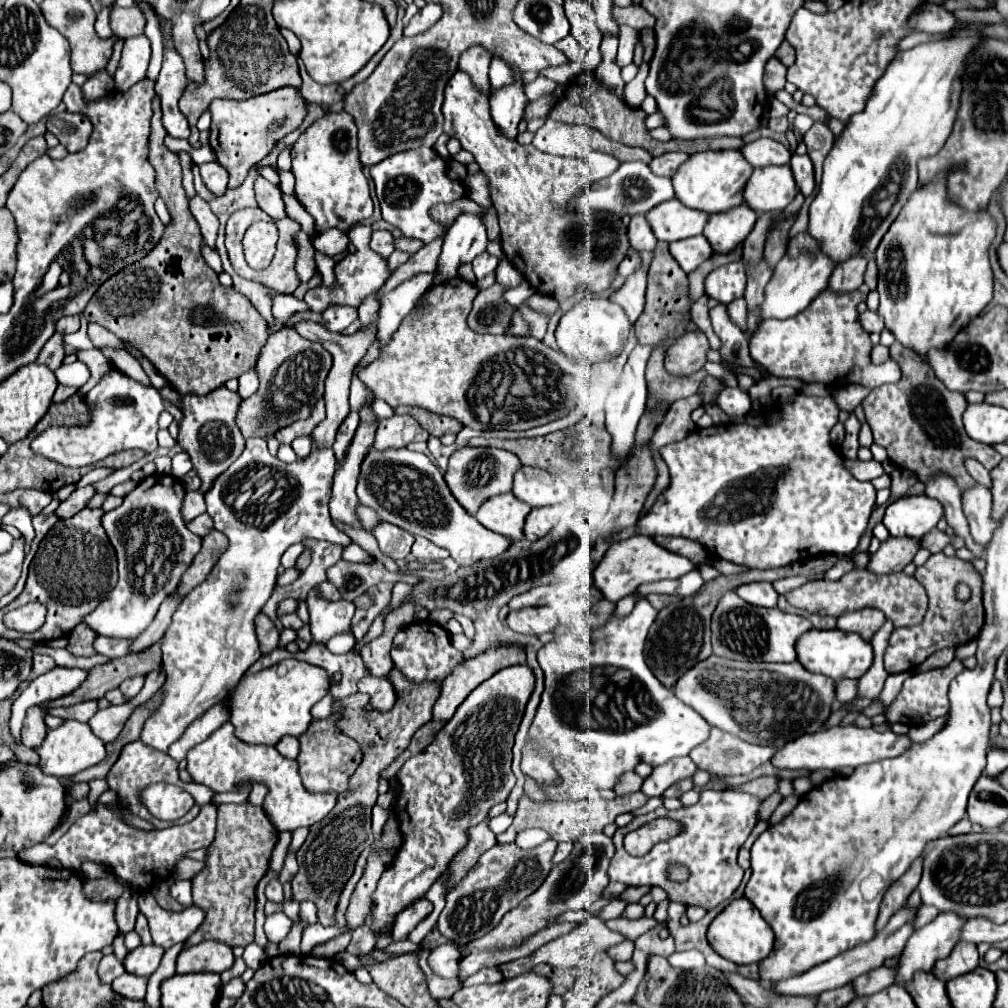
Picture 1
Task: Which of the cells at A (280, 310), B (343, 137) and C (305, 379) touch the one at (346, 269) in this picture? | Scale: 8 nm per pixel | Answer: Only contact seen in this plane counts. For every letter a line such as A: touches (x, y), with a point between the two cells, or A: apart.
A: touches (306, 304)
B: touches (354, 225)
C: apart

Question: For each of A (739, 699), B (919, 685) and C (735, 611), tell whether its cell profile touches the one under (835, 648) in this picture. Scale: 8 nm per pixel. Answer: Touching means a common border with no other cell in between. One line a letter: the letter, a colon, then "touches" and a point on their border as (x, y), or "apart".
A: touches (815, 672)
B: apart
C: touches (798, 639)

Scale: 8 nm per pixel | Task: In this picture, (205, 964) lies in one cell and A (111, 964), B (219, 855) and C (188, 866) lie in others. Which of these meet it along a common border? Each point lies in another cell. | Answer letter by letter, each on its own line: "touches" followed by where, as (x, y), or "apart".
A: apart
B: touches (210, 940)
C: apart

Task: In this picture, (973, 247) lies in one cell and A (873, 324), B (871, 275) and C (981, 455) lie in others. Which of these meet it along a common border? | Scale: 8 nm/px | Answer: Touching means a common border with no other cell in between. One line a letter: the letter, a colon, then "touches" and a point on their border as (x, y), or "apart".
A: touches (882, 318)
B: touches (878, 271)
C: touches (912, 350)

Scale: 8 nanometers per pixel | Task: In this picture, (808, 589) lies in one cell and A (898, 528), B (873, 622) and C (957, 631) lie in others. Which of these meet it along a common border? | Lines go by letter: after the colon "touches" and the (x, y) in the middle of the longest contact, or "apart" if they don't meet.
A: apart
B: touches (863, 608)
C: touches (927, 606)

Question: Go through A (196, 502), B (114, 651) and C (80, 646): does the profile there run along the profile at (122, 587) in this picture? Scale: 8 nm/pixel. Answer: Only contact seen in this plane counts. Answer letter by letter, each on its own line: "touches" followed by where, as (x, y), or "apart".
A: touches (181, 508)
B: touches (116, 637)
C: touches (90, 627)

